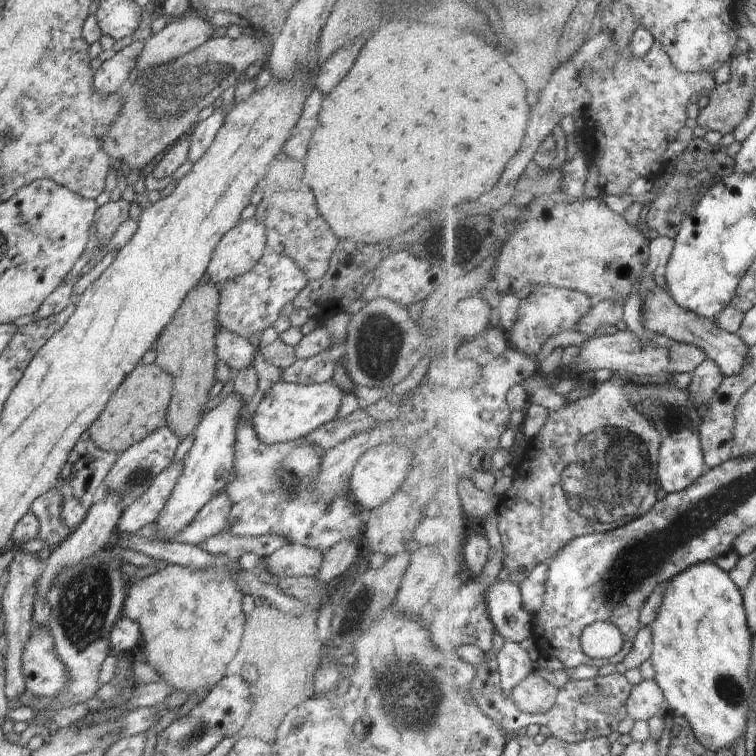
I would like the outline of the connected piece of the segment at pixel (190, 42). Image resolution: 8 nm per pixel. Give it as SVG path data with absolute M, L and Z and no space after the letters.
M200 14L182 15L178 19L168 21L158 34L152 34L144 40L144 48L137 58L135 71L144 72L148 68L182 58L198 46L202 46L214 34L213 26Z

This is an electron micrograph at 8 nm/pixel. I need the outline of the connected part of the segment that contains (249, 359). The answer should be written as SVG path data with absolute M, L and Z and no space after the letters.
M218 326L214 340L219 360L234 368L235 372L253 366L258 348L252 346L247 338Z

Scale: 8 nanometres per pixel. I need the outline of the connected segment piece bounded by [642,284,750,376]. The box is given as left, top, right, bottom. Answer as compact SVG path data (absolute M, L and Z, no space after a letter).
M656 284L651 287L651 291L644 300L644 318L642 318L642 322L647 332L655 332L664 340L668 339L671 342L700 346L712 360L720 365L725 376L739 376L739 373L744 370L750 346L744 342L739 333L734 334L722 328L720 322L698 316L695 312L682 308L668 290L664 290Z

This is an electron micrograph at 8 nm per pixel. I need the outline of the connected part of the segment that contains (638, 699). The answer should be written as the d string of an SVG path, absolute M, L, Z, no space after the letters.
M646 679L634 685L634 692L628 700L628 712L636 721L648 722L663 713L667 705L666 692L658 680Z

